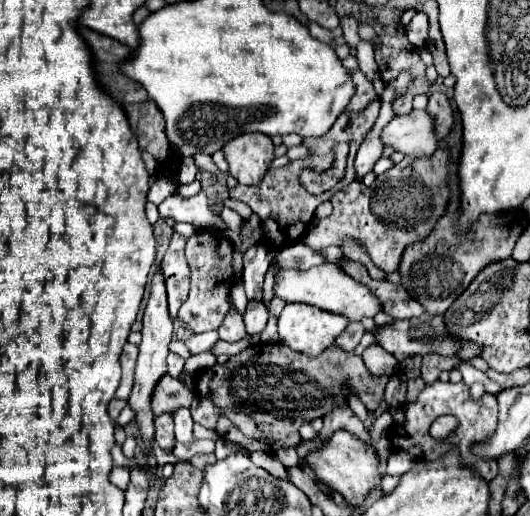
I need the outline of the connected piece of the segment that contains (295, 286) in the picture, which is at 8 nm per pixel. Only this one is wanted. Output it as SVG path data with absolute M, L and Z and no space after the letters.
M323 263L307 271L297 271L297 269L279 271L275 277L275 295L285 299L287 303L307 303L335 315L345 315L349 321L375 317L375 313L383 309L381 301L365 285L351 279L339 265L333 265L333 263Z

